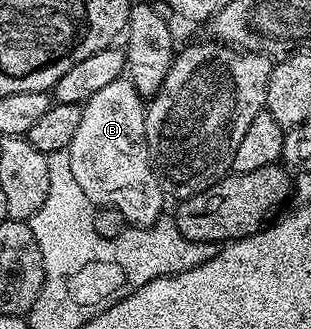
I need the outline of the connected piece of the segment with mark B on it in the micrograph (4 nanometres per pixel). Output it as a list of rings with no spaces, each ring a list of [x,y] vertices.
[[[124,76],[113,80],[113,84],[109,84],[108,87],[101,88],[101,92],[97,92],[97,96],[82,103],[82,107],[81,128],[77,128],[69,147],[69,165],[73,167],[73,180],[81,184],[81,192],[85,192],[87,199],[96,207],[108,206],[121,212],[124,223],[135,228],[153,225],[164,213],[165,191],[159,185],[159,179],[151,167],[151,157],[147,151],[145,132],[147,111],[144,99],[135,90],[130,77]]]

